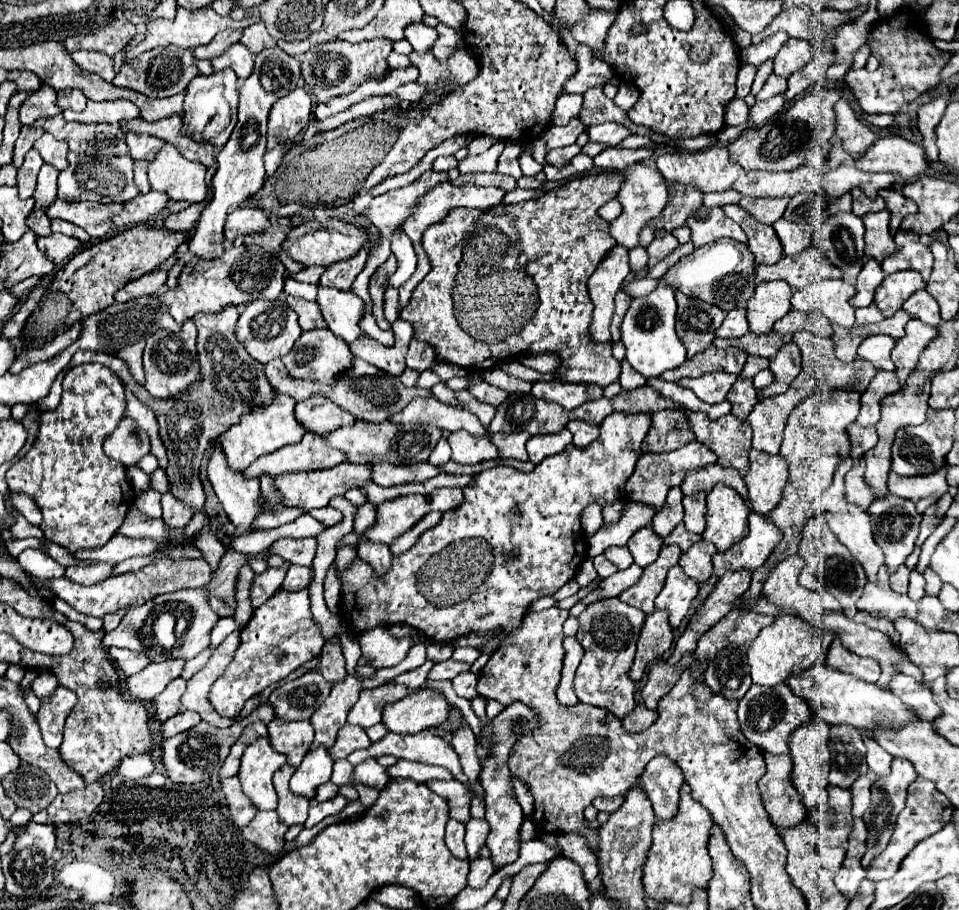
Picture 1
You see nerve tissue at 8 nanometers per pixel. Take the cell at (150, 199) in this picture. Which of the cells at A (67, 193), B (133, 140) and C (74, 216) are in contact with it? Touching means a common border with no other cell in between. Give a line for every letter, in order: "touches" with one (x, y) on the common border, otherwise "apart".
A: touches (132, 198)
B: apart
C: touches (115, 215)

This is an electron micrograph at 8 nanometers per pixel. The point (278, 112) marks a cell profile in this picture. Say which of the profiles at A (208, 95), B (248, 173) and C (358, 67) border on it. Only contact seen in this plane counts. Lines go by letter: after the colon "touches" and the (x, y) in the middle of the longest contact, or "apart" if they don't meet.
A: apart
B: touches (269, 113)
C: touches (310, 92)

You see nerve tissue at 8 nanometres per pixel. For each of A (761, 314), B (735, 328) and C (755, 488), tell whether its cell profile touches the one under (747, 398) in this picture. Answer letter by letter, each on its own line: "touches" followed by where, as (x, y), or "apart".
A: apart
B: apart
C: apart

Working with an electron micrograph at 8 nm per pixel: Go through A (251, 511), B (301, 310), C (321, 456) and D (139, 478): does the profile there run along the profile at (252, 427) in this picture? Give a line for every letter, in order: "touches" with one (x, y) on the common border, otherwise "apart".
A: touches (225, 458)
B: apart
C: touches (274, 451)
D: apart

